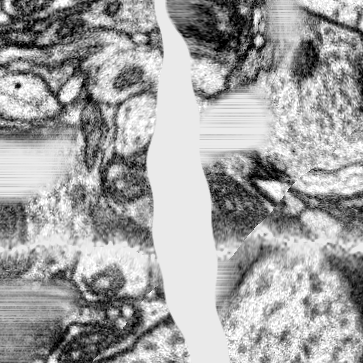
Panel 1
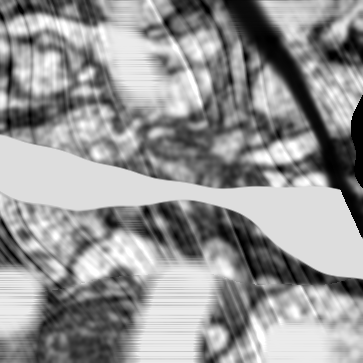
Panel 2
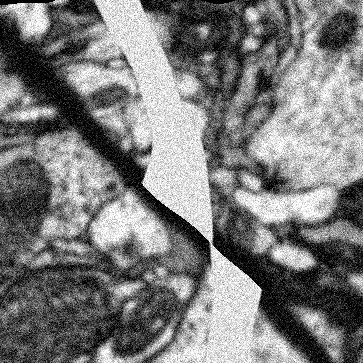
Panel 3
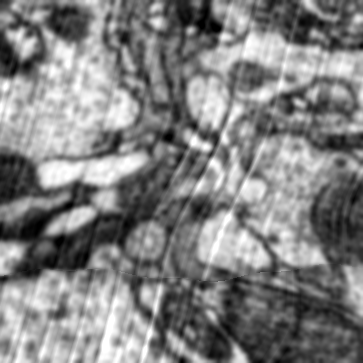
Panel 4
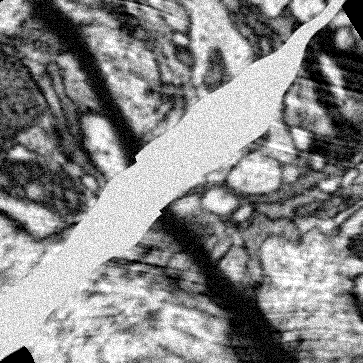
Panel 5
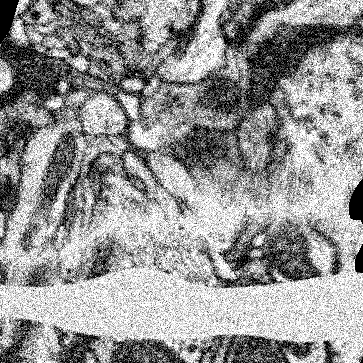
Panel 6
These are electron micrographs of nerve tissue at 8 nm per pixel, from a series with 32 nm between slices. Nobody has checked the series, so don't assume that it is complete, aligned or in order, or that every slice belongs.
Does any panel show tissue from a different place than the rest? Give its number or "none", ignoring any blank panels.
none

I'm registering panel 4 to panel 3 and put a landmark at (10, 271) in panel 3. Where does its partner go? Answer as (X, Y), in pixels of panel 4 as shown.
(331, 302)

